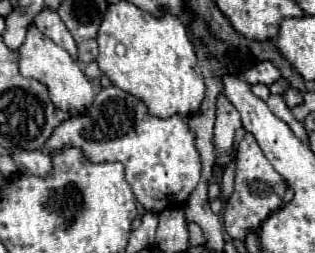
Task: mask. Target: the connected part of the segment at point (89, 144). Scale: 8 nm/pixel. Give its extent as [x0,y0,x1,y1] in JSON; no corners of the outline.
[44,85,202,213]

